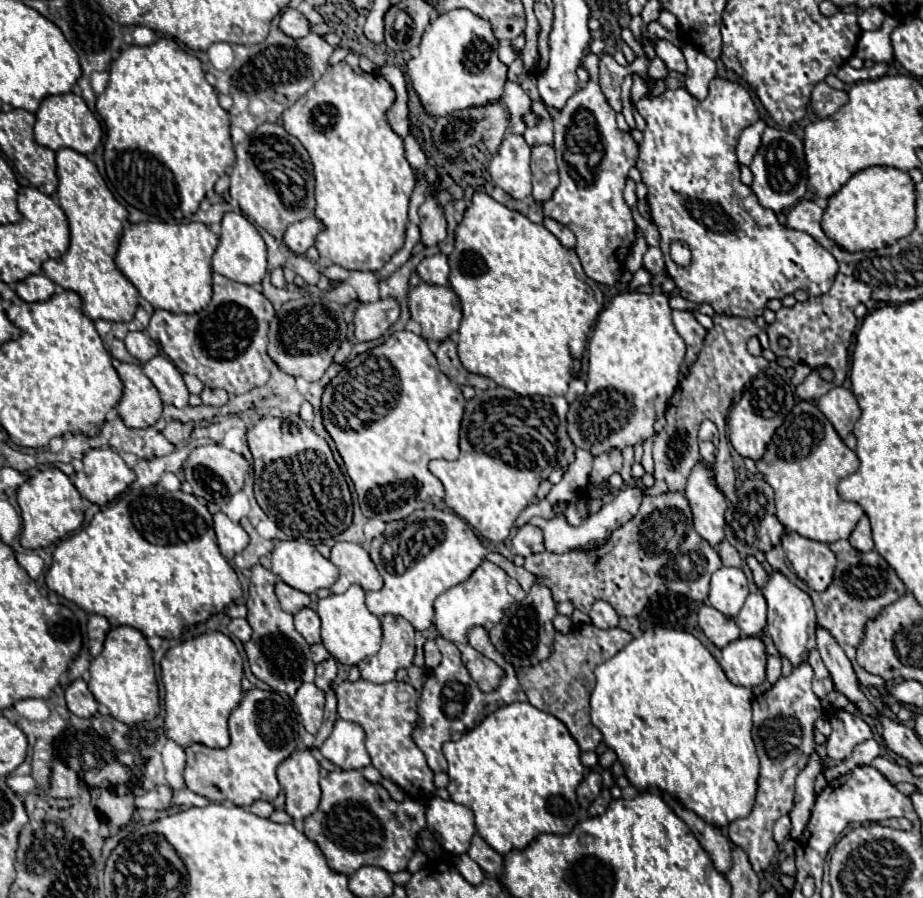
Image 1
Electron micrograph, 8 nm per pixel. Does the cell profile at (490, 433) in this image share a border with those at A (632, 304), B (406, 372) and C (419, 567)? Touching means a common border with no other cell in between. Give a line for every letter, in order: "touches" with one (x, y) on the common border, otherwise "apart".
A: touches (567, 422)
B: touches (448, 459)
C: touches (467, 523)

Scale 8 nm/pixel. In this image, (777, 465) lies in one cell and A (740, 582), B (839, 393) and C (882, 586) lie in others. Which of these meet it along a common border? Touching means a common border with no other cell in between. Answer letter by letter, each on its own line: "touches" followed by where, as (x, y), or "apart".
A: apart
B: touches (828, 420)
C: touches (837, 540)

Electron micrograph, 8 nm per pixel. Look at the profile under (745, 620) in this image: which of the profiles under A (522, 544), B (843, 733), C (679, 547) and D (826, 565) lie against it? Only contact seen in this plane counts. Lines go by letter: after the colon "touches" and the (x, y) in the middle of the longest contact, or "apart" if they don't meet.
A: apart
B: apart
C: apart
D: apart

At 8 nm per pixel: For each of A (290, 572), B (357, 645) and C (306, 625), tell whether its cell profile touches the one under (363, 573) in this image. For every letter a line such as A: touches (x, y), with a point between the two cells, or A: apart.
A: touches (337, 571)
B: touches (348, 588)
C: apart

